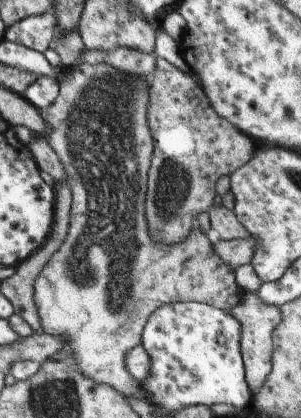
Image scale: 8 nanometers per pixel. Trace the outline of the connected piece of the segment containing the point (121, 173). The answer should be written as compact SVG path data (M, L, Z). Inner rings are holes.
M81 64L79 66L63 66L59 68L55 74L59 84L59 93L56 100L45 108L42 112L45 114L46 122L50 126L50 138L48 139L54 152L58 154L60 160L64 164L64 170L68 174L68 182L72 194L72 206L70 209L70 220L68 225L68 236L58 249L58 252L50 259L50 262L42 268L42 272L38 273L38 278L34 282L34 302L44 333L51 336L60 336L64 340L66 349L72 352L72 359L76 366L80 368L80 372L94 380L96 384L106 384L114 387L120 394L128 396L128 398L136 398L146 401L146 388L142 388L139 380L136 380L126 368L126 354L140 345L142 342L142 332L147 317L156 309L170 303L185 303L188 301L209 304L222 310L232 310L238 302L244 298L244 293L234 277L235 267L226 264L216 252L214 252L213 237L206 236L205 232L200 232L194 228L190 232L190 236L182 242L182 244L156 244L150 238L148 232L148 222L146 222L145 197L147 196L147 180L149 176L149 168L154 152L154 138L150 134L150 126L146 120L146 112L148 112L148 102L150 102L150 78L138 78L138 76L130 76L122 70L110 66L110 64Z

